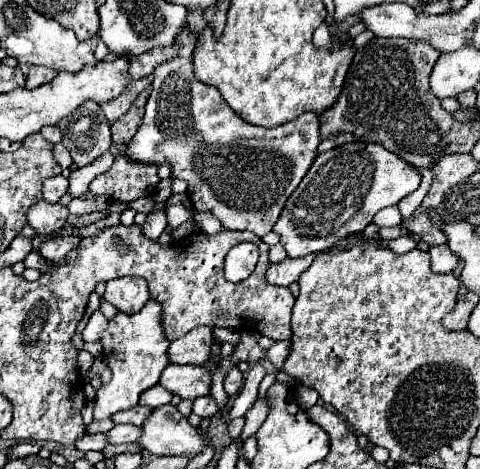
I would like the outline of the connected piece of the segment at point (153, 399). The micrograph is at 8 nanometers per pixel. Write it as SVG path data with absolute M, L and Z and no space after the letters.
M155 385L155 387L147 389L147 391L141 395L139 403L145 405L145 407L153 407L153 409L157 409L157 407L169 403L171 397L173 397L173 395L171 395L167 389L163 389L161 385Z

